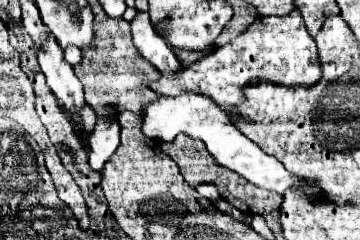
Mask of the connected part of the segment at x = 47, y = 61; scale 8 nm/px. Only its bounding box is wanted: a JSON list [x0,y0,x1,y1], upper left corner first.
[38,31,84,109]

